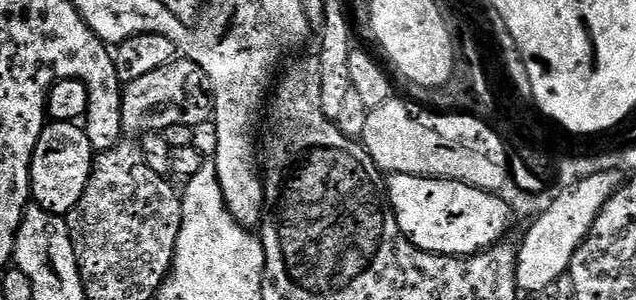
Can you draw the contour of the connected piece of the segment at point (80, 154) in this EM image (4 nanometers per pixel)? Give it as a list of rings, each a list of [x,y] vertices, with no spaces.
[[[53,121],[42,129],[36,143],[36,151],[30,164],[30,192],[41,209],[50,213],[65,215],[80,203],[84,187],[90,178],[96,152],[88,141],[88,135],[81,124],[73,121]]]

